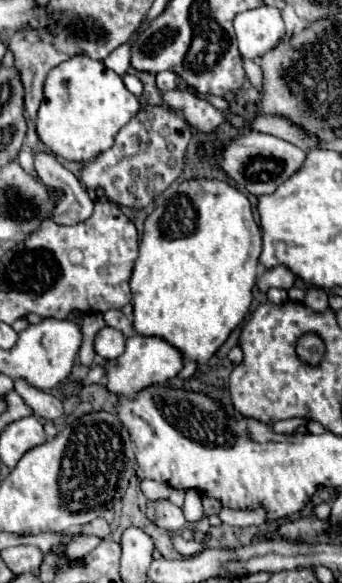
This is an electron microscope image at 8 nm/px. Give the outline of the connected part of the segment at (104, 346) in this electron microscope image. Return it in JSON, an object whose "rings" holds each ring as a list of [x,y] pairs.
{"rings":[[[102,327],[94,339],[94,349],[98,355],[102,355],[104,359],[116,359],[122,355],[124,351],[124,341],[126,337],[112,327]]]}

